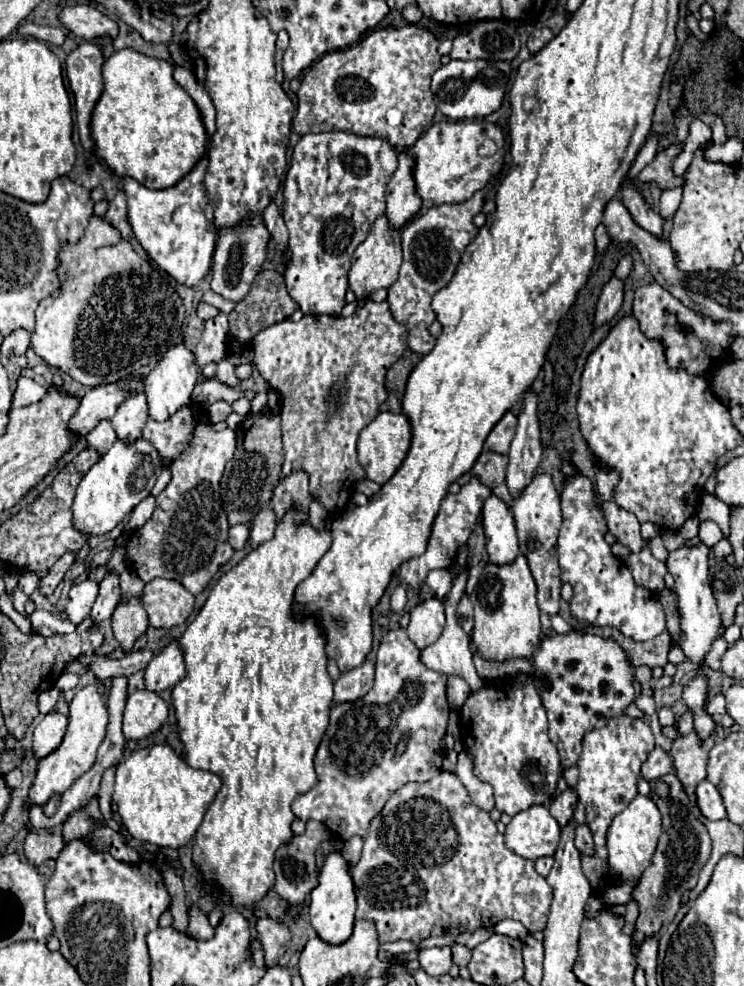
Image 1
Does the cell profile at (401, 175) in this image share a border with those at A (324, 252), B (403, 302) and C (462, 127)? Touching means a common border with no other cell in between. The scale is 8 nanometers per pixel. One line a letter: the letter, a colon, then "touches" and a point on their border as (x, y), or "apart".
A: touches (389, 181)
B: touches (411, 219)
C: touches (414, 175)

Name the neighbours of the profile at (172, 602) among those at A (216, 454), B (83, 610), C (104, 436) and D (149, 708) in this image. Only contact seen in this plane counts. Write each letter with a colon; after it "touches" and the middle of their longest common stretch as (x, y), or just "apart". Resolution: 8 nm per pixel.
A: touches (176, 581)
B: apart
C: apart
D: apart

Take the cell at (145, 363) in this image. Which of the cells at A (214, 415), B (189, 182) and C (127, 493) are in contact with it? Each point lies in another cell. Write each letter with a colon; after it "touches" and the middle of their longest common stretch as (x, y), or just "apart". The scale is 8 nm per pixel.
A: apart
B: touches (161, 269)
C: apart

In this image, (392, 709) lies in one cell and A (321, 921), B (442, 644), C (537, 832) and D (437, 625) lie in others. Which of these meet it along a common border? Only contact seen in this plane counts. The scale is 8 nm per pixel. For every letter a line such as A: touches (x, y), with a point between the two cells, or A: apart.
A: touches (339, 838)
B: touches (429, 667)
C: apart
D: touches (411, 640)

